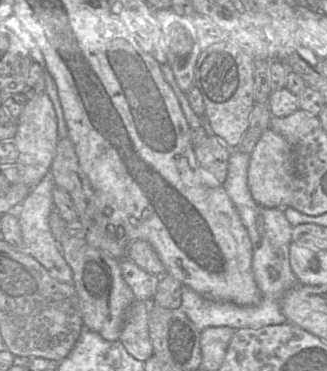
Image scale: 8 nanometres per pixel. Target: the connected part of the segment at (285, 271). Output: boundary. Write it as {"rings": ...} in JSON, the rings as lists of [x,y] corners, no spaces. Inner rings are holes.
{"rings":[[[237,148],[232,149],[228,161],[227,178],[223,186],[249,234],[253,247],[252,270],[261,293],[261,300],[253,306],[242,306],[205,298],[191,288],[183,286],[180,308],[200,331],[209,327],[226,326],[236,330],[287,323],[288,320],[281,309],[281,302],[287,292],[301,284],[293,273],[289,260],[293,226],[286,218],[283,208],[267,208],[253,199],[248,186],[250,159],[250,154]]]}

